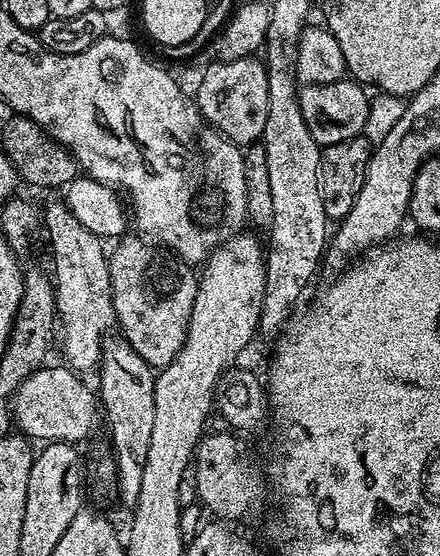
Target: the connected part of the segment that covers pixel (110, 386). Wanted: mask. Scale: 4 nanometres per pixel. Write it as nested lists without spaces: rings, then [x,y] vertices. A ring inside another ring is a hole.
[[[108,337],[102,342],[99,363],[99,386],[97,394],[105,415],[109,418],[113,438],[113,459],[117,464],[118,497],[126,509],[133,509],[138,502],[139,489],[143,480],[147,453],[151,446],[152,429],[155,426],[154,384],[152,367],[138,356],[129,342],[122,337]]]

